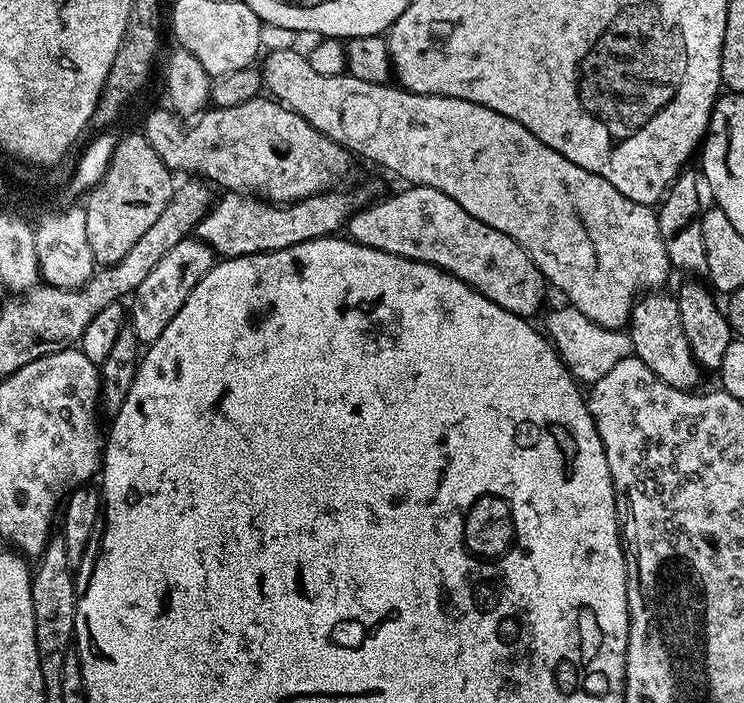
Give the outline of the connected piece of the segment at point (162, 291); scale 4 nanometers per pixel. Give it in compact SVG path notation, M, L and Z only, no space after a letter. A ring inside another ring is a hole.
M189 238L178 242L178 246L174 246L174 250L170 250L170 254L166 254L166 258L162 258L162 262L158 262L158 266L150 270L150 274L146 274L142 286L138 286L138 290L130 300L132 303L132 308L130 304L130 326L141 345L147 346L154 343L158 334L162 334L162 330L170 326L170 318L174 318L174 314L182 310L194 286L198 286L200 279L210 271L217 260L218 257L211 246L201 240Z

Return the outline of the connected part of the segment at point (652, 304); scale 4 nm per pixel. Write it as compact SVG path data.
M656 290L644 294L632 308L632 319L626 331L632 340L632 350L666 386L695 389L702 375L700 363L690 350L690 342L686 342L686 330L682 330L682 318L678 310L675 295L663 296L663 291Z

